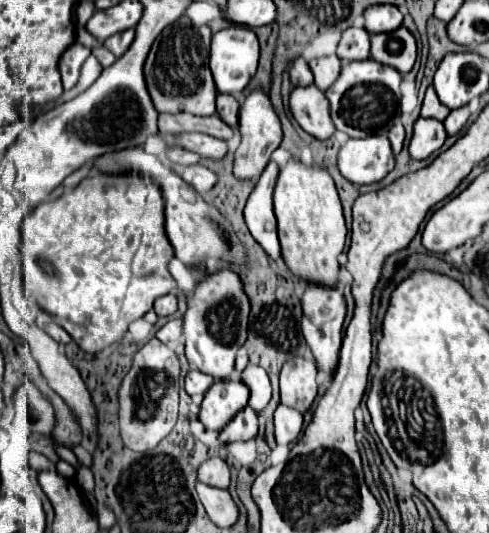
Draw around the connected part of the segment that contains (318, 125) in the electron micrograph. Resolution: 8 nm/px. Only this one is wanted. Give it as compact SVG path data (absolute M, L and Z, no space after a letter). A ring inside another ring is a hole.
M315 86L293 88L289 110L299 126L317 140L327 140L337 132L331 120L329 102L325 94Z

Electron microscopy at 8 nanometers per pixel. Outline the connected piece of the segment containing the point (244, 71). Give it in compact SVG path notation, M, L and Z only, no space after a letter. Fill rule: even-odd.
M229 26L225 30L219 30L213 36L211 42L211 72L215 78L215 86L221 94L233 94L239 96L251 76L257 70L257 60L259 60L259 44L257 36L251 28L247 26Z

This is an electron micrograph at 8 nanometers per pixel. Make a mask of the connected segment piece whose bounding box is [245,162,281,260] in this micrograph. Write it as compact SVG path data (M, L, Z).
M269 162L263 170L261 178L257 180L247 206L245 206L245 222L251 232L251 236L261 244L261 248L271 256L273 260L281 260L281 246L277 238L277 220L271 208L271 192L275 186L275 176L279 172L279 166L275 162Z

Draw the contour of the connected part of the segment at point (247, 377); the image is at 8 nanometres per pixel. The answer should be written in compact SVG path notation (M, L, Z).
M247 366L241 372L241 380L251 390L249 406L255 408L257 412L261 412L269 404L269 400L271 400L271 382L269 382L267 372L261 366Z

